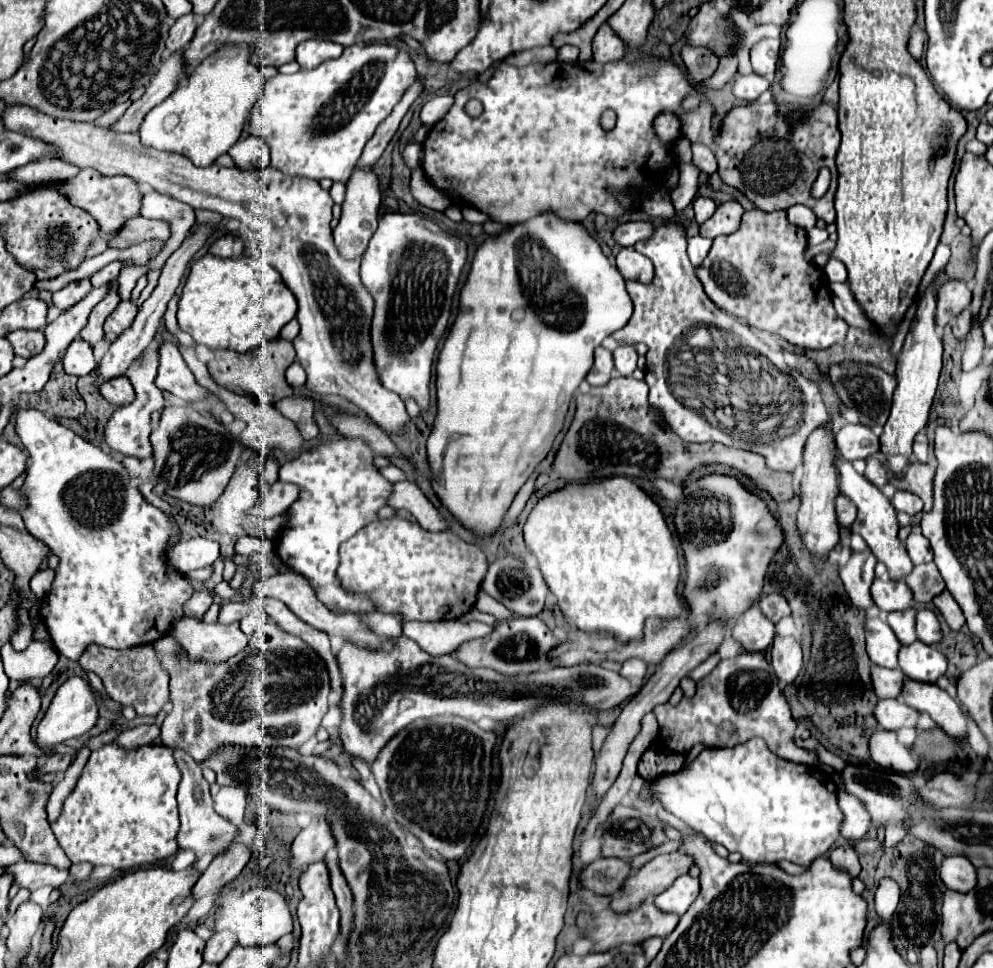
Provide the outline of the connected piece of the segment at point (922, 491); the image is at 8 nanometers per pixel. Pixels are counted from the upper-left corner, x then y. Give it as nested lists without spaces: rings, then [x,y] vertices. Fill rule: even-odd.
[[[909,464],[909,468],[905,470],[905,476],[901,480],[889,480],[895,488],[899,490],[909,490],[913,494],[917,494],[925,508],[923,512],[929,512],[929,508],[933,508],[933,476],[935,470],[927,464]]]

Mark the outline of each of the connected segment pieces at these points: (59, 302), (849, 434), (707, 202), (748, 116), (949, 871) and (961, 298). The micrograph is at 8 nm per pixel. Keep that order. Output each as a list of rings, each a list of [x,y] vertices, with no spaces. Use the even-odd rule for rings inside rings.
[[[89,278],[71,282],[71,284],[67,284],[63,290],[53,292],[53,306],[57,306],[61,312],[65,312],[67,308],[71,308],[71,306],[75,306],[77,302],[81,302],[83,296],[85,296],[89,290],[91,290]]]
[[[847,424],[835,434],[837,452],[843,460],[869,458],[879,452],[879,438],[863,424]]]
[[[703,196],[695,198],[693,210],[695,210],[695,220],[697,220],[697,224],[703,224],[705,220],[709,220],[709,218],[713,216],[715,208],[717,208],[717,206],[715,206],[715,202],[713,202],[711,198],[703,198]]]
[[[769,100],[767,104],[749,102],[743,106],[731,108],[723,122],[717,140],[713,142],[713,154],[719,164],[719,176],[725,184],[743,192],[755,208],[763,212],[787,210],[793,204],[809,206],[817,218],[827,224],[835,222],[833,196],[837,190],[837,166],[835,156],[839,150],[839,128],[837,128],[837,108],[829,102],[815,106],[813,114],[801,120],[789,120],[777,110],[777,102]],[[811,146],[813,146],[813,164],[811,164]],[[821,166],[827,166],[833,174],[831,188],[825,198],[815,200],[809,196],[811,178],[817,178]]]
[[[947,856],[941,862],[939,876],[951,890],[969,892],[975,886],[975,866],[965,856]]]
[[[947,280],[937,292],[937,326],[945,326],[955,314],[971,304],[971,290],[965,280]]]

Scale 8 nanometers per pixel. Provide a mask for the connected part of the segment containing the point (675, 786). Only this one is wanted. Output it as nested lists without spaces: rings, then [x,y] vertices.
[[[753,738],[731,748],[703,750],[687,768],[679,770],[677,774],[659,776],[655,782],[647,782],[647,786],[649,790],[639,788],[639,794],[643,798],[651,800],[655,796],[667,812],[683,820],[689,828],[701,832],[711,842],[723,844],[729,852],[739,852],[753,864],[789,860],[807,868],[841,838],[843,812],[837,806],[837,784],[833,778],[813,766],[795,764],[773,756],[761,738]]]

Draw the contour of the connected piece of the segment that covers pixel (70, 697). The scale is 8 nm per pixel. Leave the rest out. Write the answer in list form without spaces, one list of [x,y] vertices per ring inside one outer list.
[[[73,676],[57,690],[55,698],[51,700],[43,720],[37,726],[35,744],[43,752],[43,758],[49,758],[49,756],[55,754],[53,748],[57,744],[61,744],[63,740],[69,740],[69,738],[83,736],[85,732],[89,732],[95,726],[95,722],[97,722],[97,696],[95,696],[95,692],[91,690],[91,686],[85,678]]]

